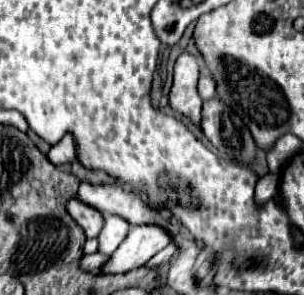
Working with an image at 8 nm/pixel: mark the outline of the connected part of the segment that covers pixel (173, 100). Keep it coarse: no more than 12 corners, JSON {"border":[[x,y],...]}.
{"border":[[182,52],[174,64],[168,106],[200,128],[198,60]]}

